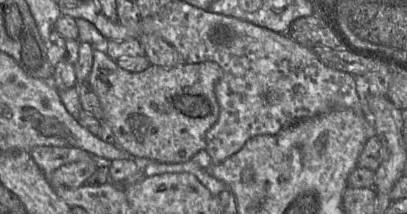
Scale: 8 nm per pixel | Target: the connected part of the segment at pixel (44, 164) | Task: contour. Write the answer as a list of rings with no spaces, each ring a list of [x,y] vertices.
[[[38,146],[29,154],[48,182],[51,174],[59,167],[93,157],[83,149],[53,146]]]

